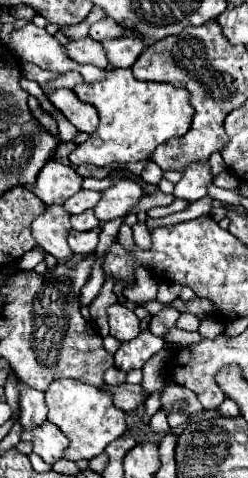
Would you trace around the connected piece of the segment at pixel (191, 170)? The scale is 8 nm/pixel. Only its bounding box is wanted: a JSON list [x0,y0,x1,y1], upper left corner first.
[174,162,214,200]

